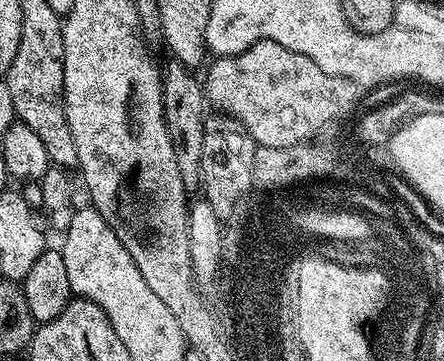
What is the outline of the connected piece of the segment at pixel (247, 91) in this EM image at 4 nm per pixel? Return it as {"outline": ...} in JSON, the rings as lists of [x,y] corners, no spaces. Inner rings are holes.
{"outline":[[[259,41],[233,57],[216,57],[214,63],[216,65],[207,66],[207,100],[216,101],[215,106],[229,115],[238,113],[247,125],[272,125],[272,137],[265,143],[266,147],[297,141],[297,138],[312,133],[316,126],[323,125],[324,121],[336,113],[344,112],[345,106],[350,107],[354,102],[355,89],[352,89],[353,81],[350,78],[326,75],[326,71],[322,71],[314,59],[306,59],[306,55],[298,55],[298,51],[282,47],[282,43]]]}

